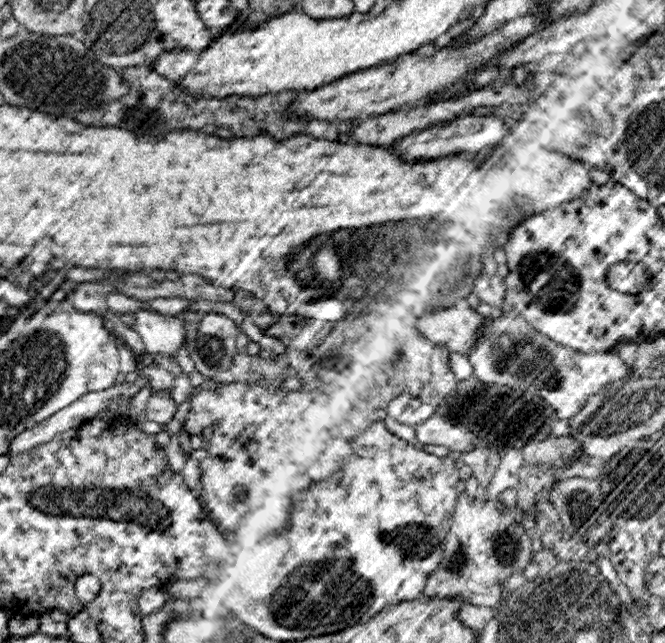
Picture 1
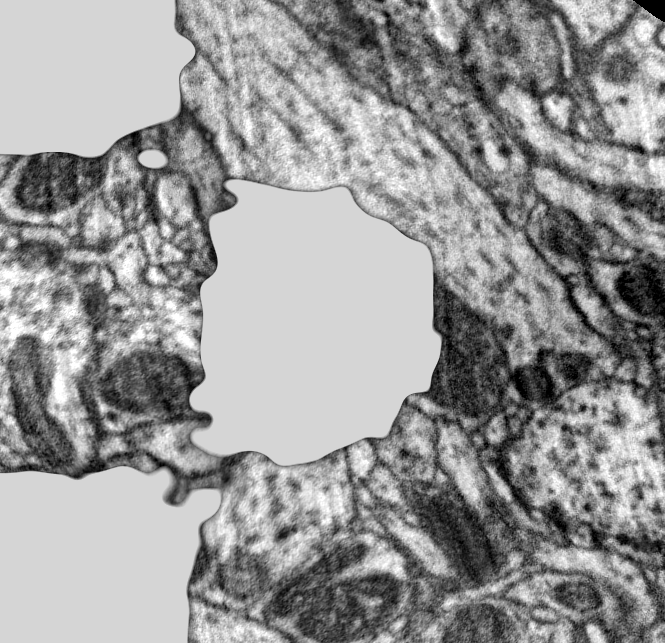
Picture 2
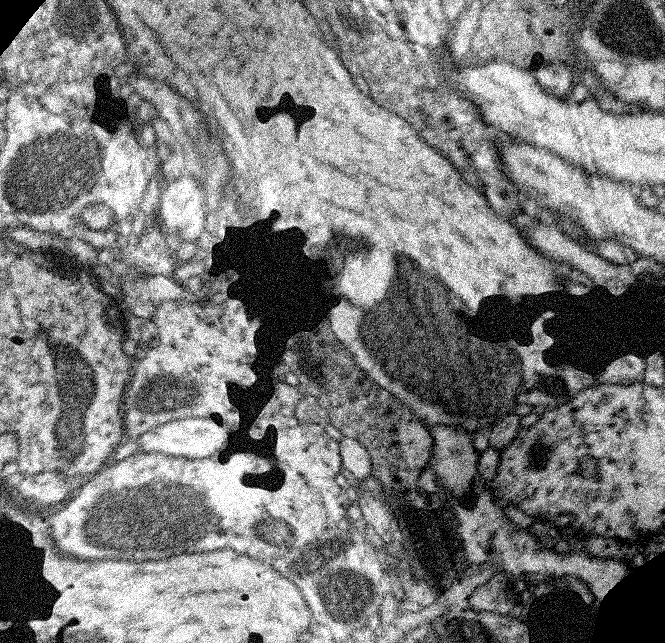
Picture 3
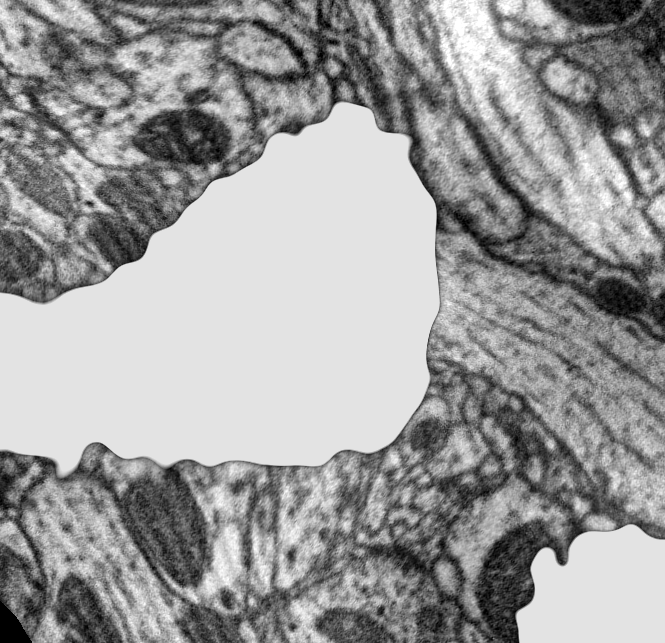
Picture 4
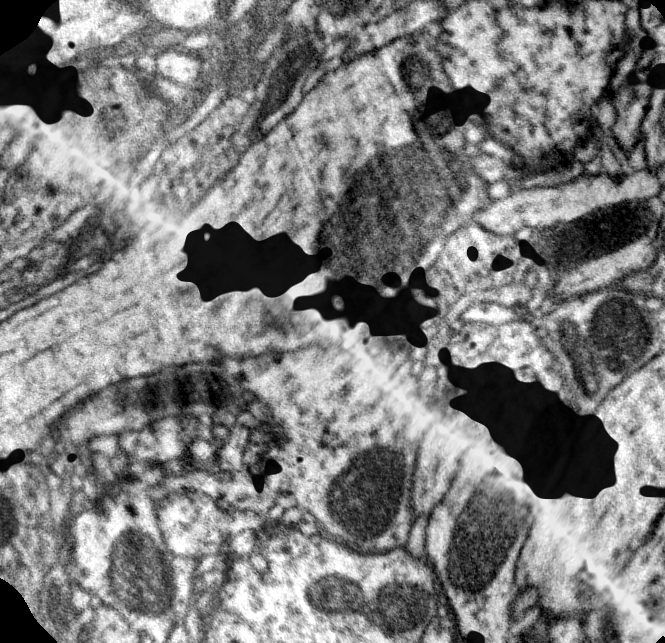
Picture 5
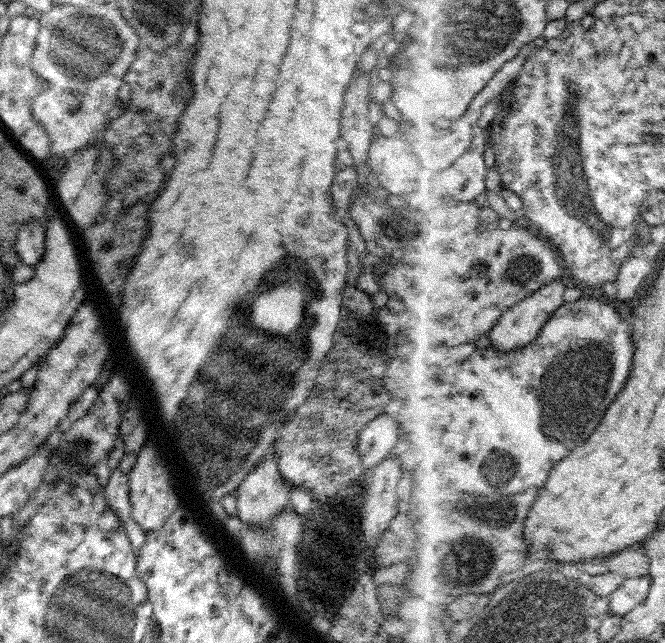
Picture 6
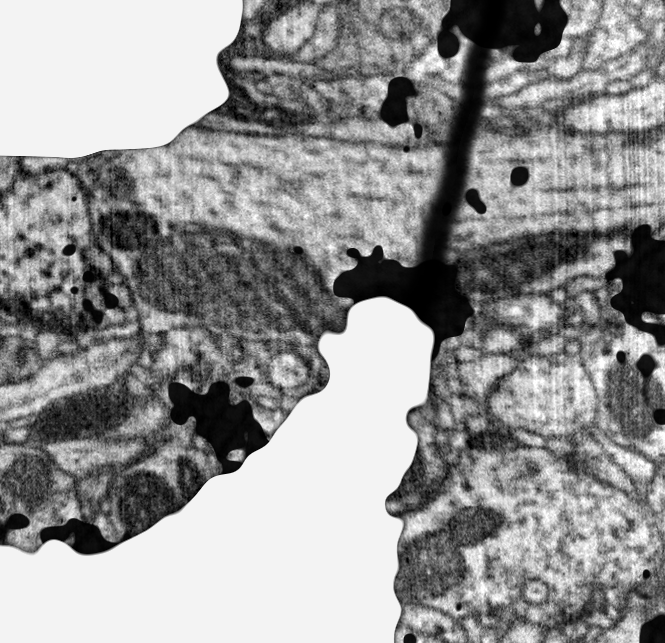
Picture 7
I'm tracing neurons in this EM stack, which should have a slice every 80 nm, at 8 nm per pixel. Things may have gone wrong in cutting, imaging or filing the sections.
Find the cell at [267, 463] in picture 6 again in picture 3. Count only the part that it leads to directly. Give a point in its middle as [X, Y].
[450, 457]

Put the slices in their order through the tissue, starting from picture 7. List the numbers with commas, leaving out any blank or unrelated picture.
7, 5, 2, 3, 6, 1, 4

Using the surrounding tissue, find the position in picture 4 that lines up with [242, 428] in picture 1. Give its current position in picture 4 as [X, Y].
[343, 474]

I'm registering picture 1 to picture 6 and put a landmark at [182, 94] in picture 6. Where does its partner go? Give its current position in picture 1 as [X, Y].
[143, 120]

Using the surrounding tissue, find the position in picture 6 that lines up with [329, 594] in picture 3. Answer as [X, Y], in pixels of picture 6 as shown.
[477, 554]

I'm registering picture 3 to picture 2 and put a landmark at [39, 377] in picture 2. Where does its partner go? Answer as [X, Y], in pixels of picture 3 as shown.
[87, 394]

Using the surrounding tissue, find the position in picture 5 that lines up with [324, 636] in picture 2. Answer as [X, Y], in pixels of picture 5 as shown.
[637, 361]

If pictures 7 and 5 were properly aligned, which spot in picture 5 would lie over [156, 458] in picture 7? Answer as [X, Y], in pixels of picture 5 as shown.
[583, 295]

